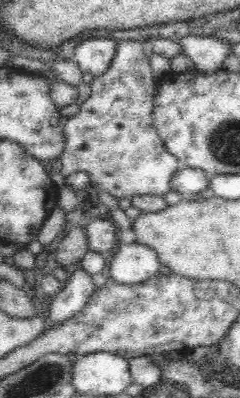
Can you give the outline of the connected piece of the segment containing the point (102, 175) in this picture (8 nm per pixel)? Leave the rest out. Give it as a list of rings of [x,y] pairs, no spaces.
[[[132,39],[115,40],[114,52],[110,67],[102,75],[94,76],[90,83],[90,96],[79,103],[78,112],[59,119],[64,147],[58,159],[58,171],[68,177],[75,171],[86,171],[90,174],[92,185],[102,188],[117,199],[133,195],[164,195],[169,191],[172,174],[180,169],[177,159],[164,147],[158,135],[152,117],[154,96],[158,82],[152,74],[149,57],[144,52],[146,42]]]

